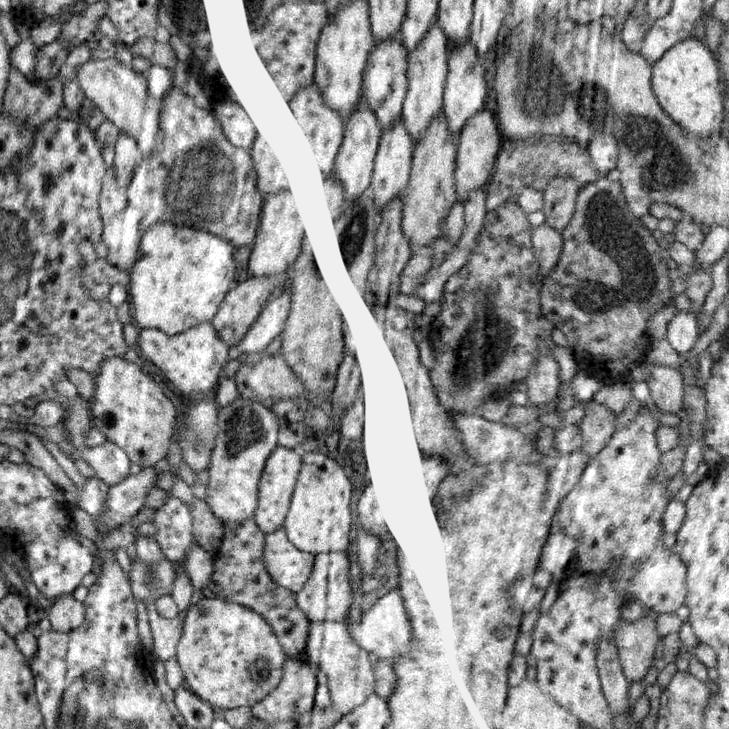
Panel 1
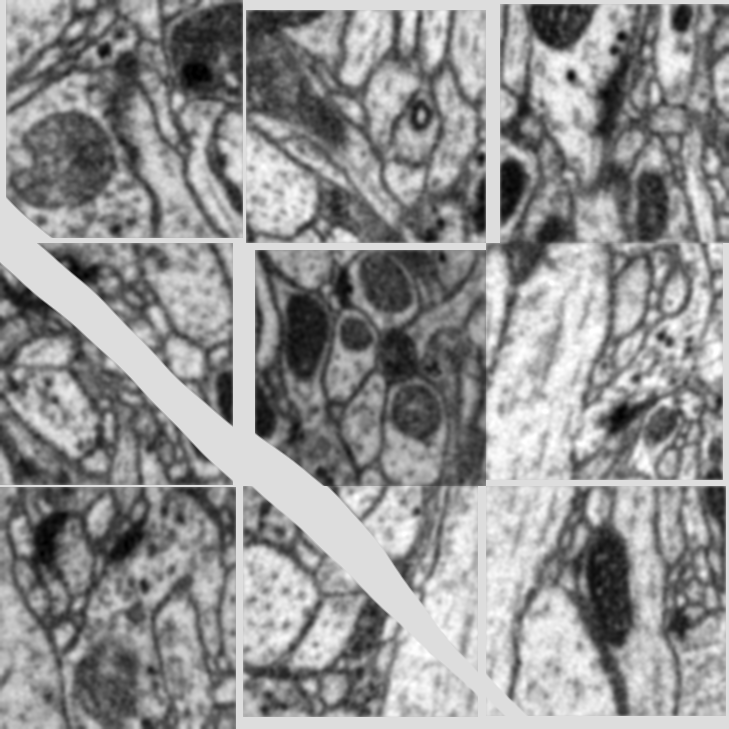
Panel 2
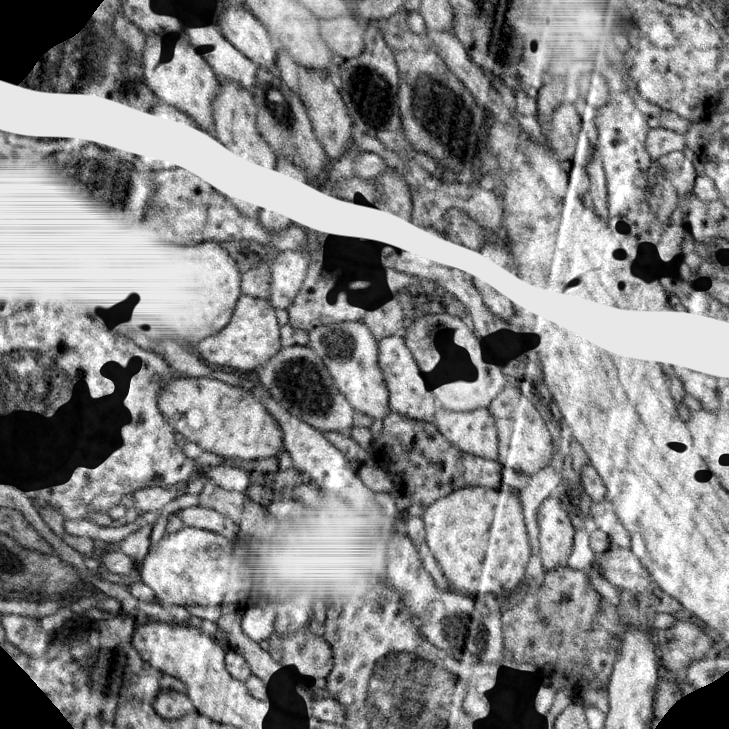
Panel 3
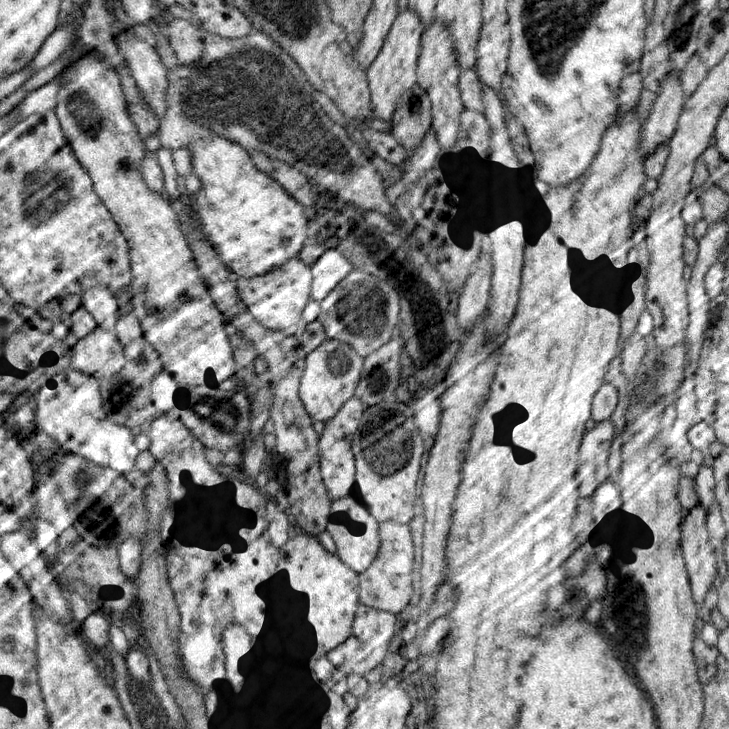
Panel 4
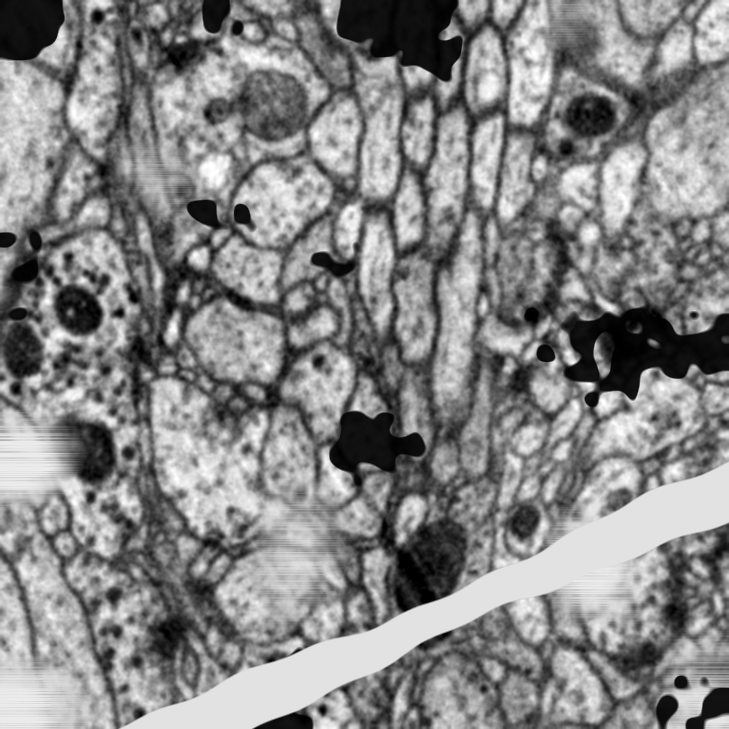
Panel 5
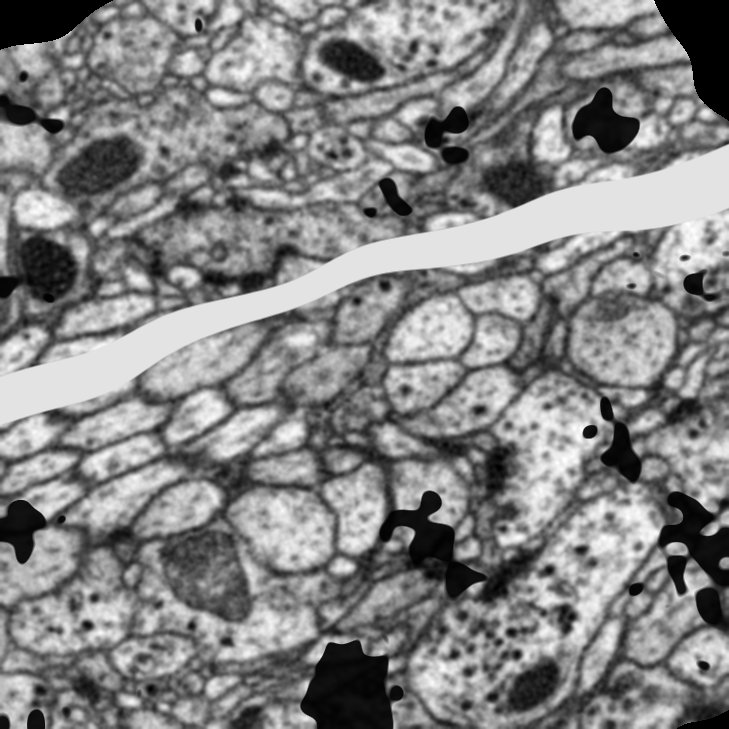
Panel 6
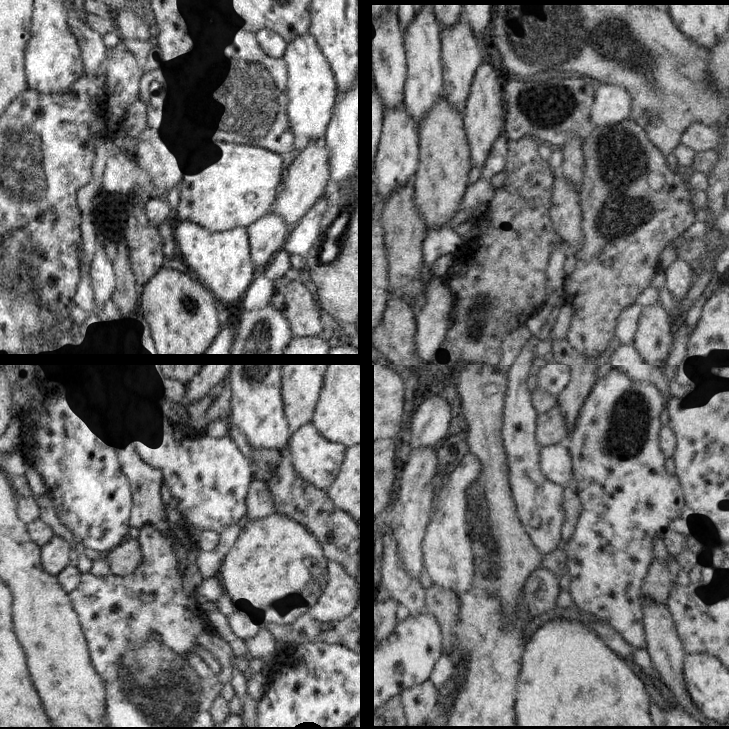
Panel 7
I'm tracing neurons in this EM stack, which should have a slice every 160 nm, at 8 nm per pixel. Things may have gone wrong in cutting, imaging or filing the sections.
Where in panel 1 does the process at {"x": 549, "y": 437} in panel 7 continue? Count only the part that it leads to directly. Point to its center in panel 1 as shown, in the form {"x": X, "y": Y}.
{"x": 564, "y": 477}

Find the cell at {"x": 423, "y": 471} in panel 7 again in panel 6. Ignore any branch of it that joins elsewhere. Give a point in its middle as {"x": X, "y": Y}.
{"x": 563, "y": 175}

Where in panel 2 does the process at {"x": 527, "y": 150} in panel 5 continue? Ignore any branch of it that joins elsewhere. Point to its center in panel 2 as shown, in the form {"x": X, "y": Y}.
{"x": 516, "y": 52}

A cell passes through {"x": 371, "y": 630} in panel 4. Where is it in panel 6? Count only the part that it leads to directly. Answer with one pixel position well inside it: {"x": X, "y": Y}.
{"x": 624, "y": 273}

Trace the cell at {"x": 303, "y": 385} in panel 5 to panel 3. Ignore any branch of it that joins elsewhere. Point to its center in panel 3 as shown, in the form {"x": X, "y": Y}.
{"x": 411, "y": 394}

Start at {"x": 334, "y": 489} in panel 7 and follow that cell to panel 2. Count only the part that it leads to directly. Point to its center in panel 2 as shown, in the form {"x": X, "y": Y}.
{"x": 392, "y": 530}

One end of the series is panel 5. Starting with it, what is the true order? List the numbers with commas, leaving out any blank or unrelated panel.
5, 6, 7, 1, 3, 2, 4

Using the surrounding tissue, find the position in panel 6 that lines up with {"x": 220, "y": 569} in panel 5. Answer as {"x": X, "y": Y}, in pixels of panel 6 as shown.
{"x": 632, "y": 392}

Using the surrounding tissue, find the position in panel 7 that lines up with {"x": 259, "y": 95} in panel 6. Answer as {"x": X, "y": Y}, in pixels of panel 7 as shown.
{"x": 618, "y": 355}

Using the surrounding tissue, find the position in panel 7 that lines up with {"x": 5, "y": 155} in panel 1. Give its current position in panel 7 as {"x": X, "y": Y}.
{"x": 41, "y": 65}

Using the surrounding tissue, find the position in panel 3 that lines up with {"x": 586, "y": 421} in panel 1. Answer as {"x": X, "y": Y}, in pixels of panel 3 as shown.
{"x": 580, "y": 174}

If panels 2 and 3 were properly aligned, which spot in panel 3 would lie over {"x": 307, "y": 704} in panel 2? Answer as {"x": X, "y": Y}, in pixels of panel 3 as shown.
{"x": 582, "y": 583}

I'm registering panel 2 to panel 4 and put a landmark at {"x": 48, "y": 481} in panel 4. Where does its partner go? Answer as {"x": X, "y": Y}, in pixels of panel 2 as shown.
{"x": 19, "y": 459}

